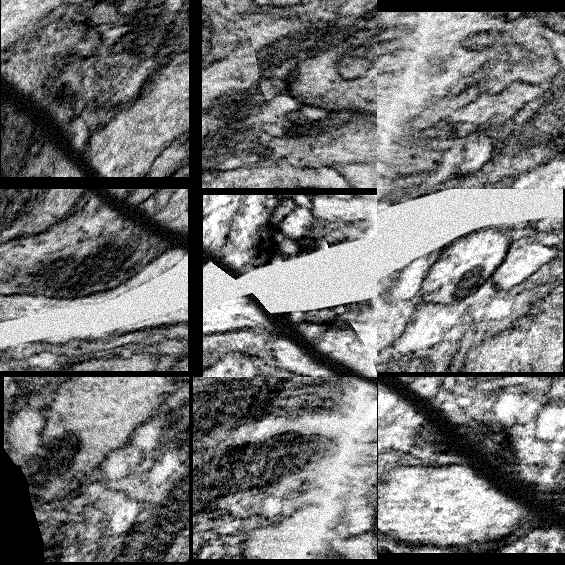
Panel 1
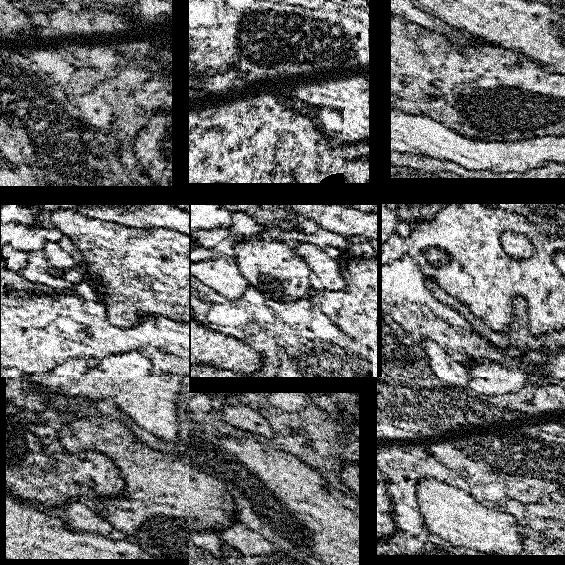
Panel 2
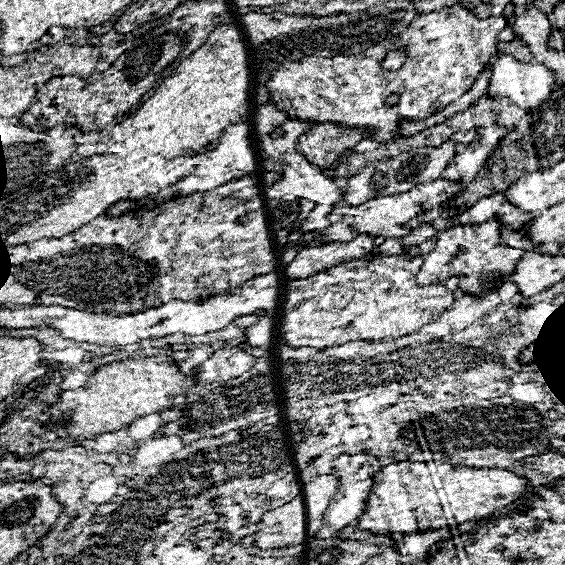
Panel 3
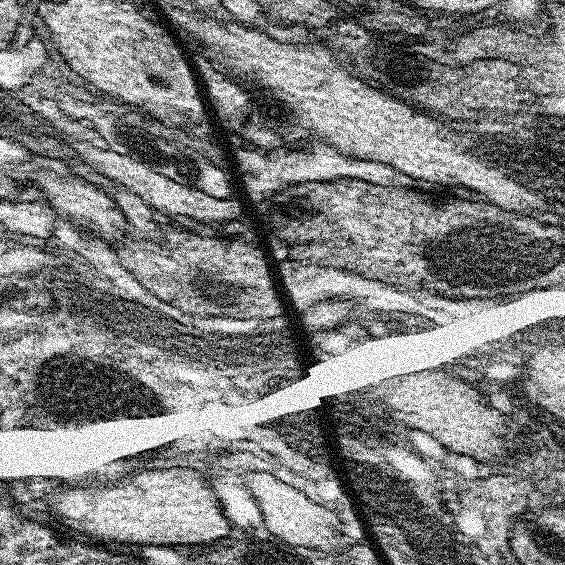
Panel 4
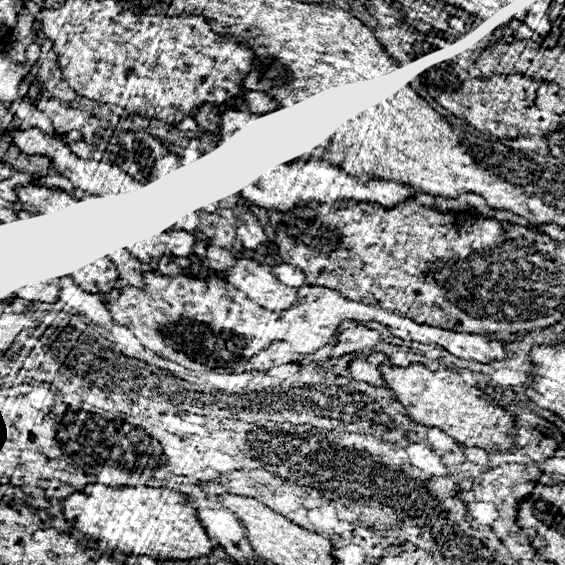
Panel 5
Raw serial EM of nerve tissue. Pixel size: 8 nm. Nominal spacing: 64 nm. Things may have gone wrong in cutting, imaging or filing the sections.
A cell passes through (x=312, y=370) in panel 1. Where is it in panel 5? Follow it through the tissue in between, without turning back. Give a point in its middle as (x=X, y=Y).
(x=352, y=341)

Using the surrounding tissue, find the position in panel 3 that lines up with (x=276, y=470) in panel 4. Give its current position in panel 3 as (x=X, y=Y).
(x=310, y=473)

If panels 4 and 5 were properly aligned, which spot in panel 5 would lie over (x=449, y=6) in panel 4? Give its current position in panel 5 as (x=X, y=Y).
(x=466, y=8)

